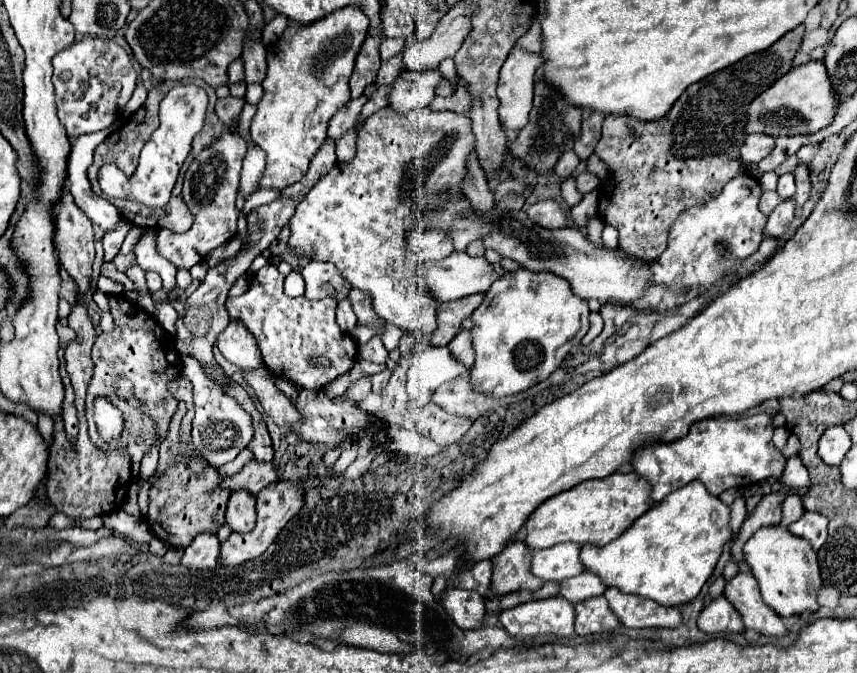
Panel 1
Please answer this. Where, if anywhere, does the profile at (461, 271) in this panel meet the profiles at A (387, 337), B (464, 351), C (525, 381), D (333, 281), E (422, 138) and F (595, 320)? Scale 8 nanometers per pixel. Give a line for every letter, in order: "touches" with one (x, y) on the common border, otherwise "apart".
A: apart
B: apart
C: touches (494, 281)
D: apart
E: touches (430, 295)
F: apart

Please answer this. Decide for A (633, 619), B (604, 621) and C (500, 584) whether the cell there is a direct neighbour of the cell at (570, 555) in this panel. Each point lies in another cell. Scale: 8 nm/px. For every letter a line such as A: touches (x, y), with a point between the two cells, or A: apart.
A: apart
B: apart
C: touches (530, 569)

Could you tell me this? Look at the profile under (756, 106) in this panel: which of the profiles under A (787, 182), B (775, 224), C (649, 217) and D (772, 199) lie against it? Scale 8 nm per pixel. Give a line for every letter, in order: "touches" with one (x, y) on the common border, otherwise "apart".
A: apart
B: apart
C: touches (759, 94)
D: apart

